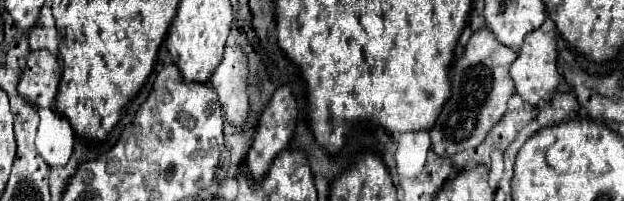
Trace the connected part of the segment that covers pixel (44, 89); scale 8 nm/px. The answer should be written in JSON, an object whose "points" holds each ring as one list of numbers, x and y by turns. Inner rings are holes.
{"points":[[48,50,30,52,18,82,18,92,34,106,50,108,58,92,60,74,60,62,56,54]]}

